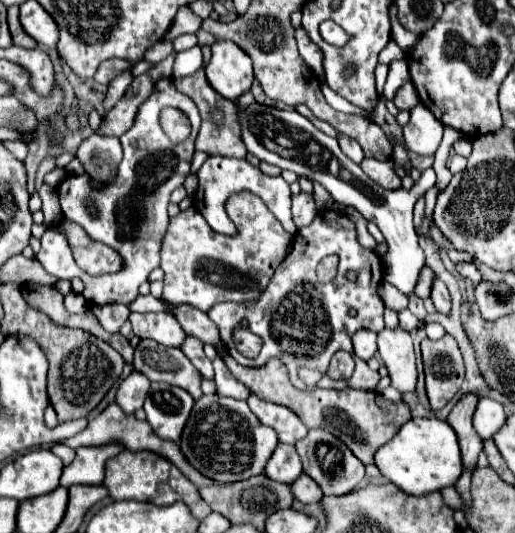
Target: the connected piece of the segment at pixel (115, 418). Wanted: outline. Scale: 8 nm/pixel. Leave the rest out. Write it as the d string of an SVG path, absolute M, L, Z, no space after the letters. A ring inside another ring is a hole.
M116 403L108 405L96 419L92 419L92 421L88 423L88 427L86 427L84 431L80 431L78 435L74 435L74 437L70 437L70 439L62 439L62 441L58 441L58 443L66 443L68 447L74 447L74 449L78 449L78 447L100 447L100 445L110 445L110 443L118 443L118 445L122 445L122 447L128 449L128 451L146 449L146 451L154 451L154 453L158 453L158 455L164 455L164 459L168 459L170 463L174 463L174 465L176 465L194 485L198 485L198 487L212 487L212 485L220 487L220 485L226 485L226 483L216 483L214 479L204 479L204 475L200 475L200 471L196 471L196 469L184 459L184 455L182 455L182 451L180 451L180 447L178 447L176 443L160 439L160 437L152 431L152 427L150 427L146 421L138 421L134 415L124 415L122 409L120 409Z

